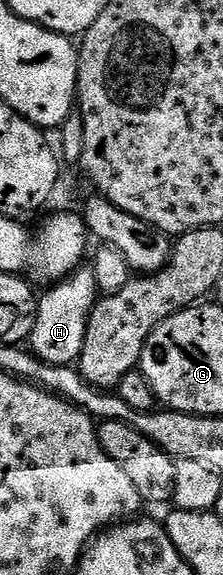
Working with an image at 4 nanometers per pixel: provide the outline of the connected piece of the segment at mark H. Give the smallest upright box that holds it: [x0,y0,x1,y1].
[28,268,100,366]

